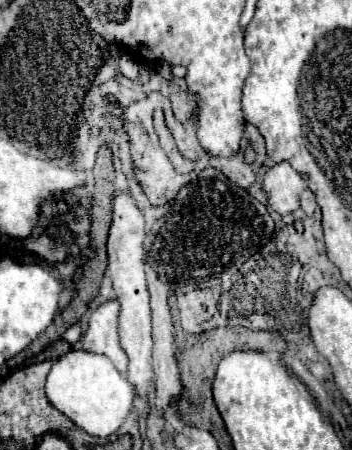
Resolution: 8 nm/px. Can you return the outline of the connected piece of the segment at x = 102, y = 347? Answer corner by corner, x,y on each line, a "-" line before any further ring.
109,300
91,312
87,330
83,334
83,348
87,352
105,354
119,374
127,378
129,360
123,352
118,335
118,319
120,304
117,300

